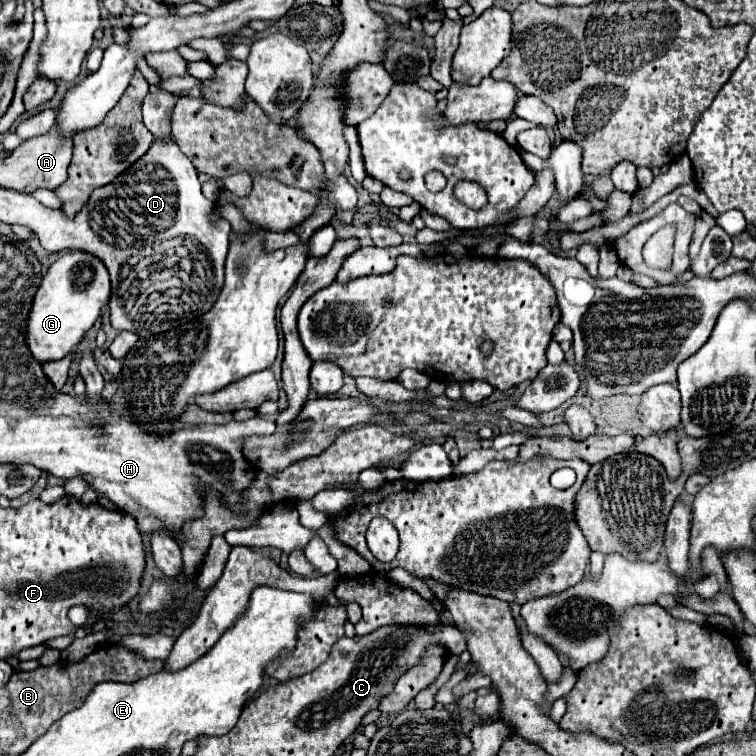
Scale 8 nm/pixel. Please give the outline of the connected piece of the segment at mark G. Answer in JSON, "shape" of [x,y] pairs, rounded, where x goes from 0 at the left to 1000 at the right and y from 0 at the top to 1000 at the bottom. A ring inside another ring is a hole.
{"shape":[[[86,333],[73,344],[57,365],[38,410],[33,450],[44,474],[57,481],[94,468],[110,450],[110,442],[134,418],[134,407],[144,402],[144,389],[144,360],[126,339],[115,333]]]}

